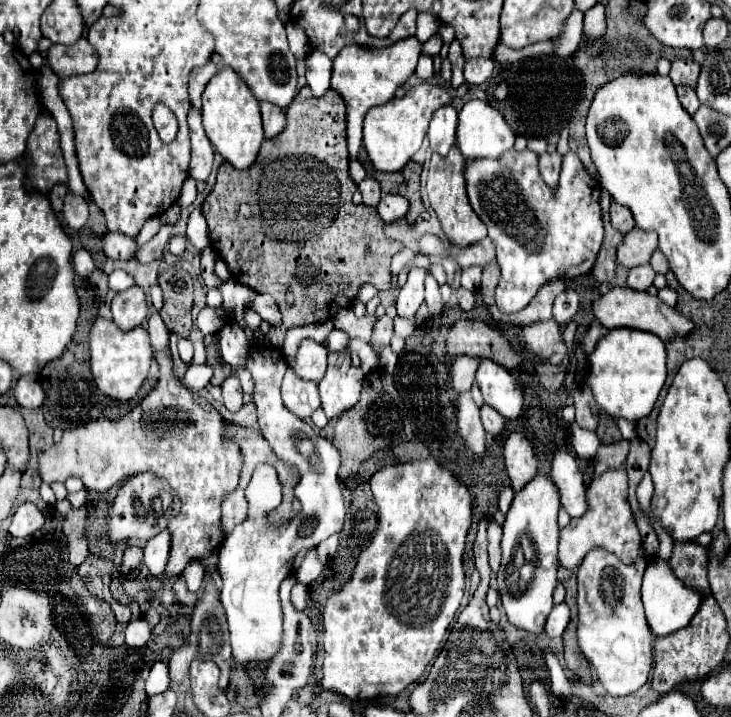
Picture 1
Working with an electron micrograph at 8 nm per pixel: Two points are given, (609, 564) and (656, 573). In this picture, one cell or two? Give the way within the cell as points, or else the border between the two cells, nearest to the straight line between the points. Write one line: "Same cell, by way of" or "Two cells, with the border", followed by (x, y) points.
Two cells, with the border (654, 557), (643, 576), (641, 598), (647, 624), (650, 626), (653, 638), (655, 638)

